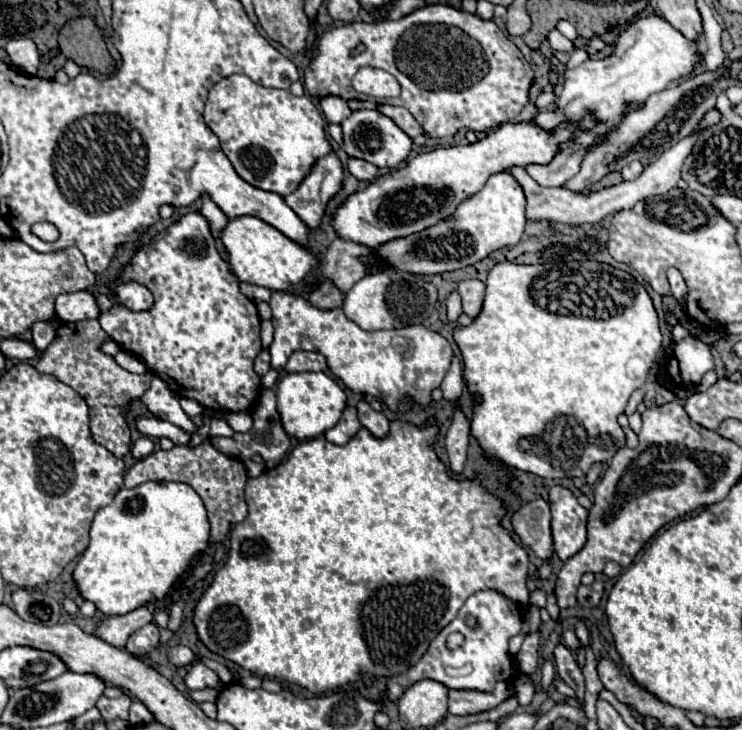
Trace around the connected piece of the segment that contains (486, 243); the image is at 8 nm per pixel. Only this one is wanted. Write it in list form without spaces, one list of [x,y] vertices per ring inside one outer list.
[[[495,173],[487,179],[479,193],[461,201],[451,217],[423,229],[421,233],[391,239],[377,249],[371,249],[367,255],[361,255],[359,259],[367,265],[369,273],[377,273],[381,269],[415,275],[457,271],[485,259],[501,247],[519,243],[525,223],[525,195],[521,187],[517,187],[517,181],[509,173]]]

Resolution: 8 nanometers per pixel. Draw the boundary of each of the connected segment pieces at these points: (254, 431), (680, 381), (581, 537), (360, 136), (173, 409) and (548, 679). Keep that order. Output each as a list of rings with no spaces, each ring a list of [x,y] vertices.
[[[271,389],[261,391],[259,401],[255,405],[255,423],[247,433],[235,433],[233,437],[209,437],[209,441],[217,451],[225,453],[227,457],[245,461],[245,459],[251,459],[253,455],[261,455],[265,459],[267,467],[275,467],[289,449],[289,435],[285,433],[283,423],[281,423],[281,415],[277,413],[275,393]]]
[[[691,335],[677,341],[673,357],[667,363],[667,371],[679,387],[697,385],[709,369],[713,369],[713,355],[709,345]]]
[[[563,485],[549,489],[549,507],[553,549],[561,561],[567,561],[587,541],[587,509]]]
[[[353,111],[349,119],[345,119],[341,123],[343,127],[343,149],[349,157],[357,157],[357,159],[367,159],[369,163],[377,165],[377,167],[397,167],[399,163],[403,163],[411,151],[411,139],[383,113],[379,111]]]
[[[155,375],[155,381],[151,383],[149,391],[141,397],[141,401],[149,407],[149,411],[155,417],[173,423],[173,425],[177,425],[179,429],[183,429],[187,433],[197,431],[197,425],[183,413],[183,409],[179,405],[179,397],[169,391],[167,383],[161,377]]]
[[[549,660],[544,661],[544,663],[541,666],[541,675],[542,678],[540,685],[544,689],[548,689],[555,678],[555,667],[552,661]]]

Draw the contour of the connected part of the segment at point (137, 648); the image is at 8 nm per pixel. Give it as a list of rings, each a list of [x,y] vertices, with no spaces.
[[[149,623],[141,631],[133,633],[127,641],[127,651],[133,655],[147,655],[151,649],[155,649],[157,643],[157,625]]]

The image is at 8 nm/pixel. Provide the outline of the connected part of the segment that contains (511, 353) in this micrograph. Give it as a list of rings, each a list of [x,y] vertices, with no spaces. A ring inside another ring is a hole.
[[[503,261],[489,271],[485,283],[487,283],[487,291],[481,313],[471,321],[471,325],[457,327],[453,333],[453,339],[463,357],[463,377],[467,381],[467,391],[471,393],[471,397],[479,401],[473,405],[473,417],[471,417],[471,435],[477,439],[479,447],[485,453],[499,457],[509,467],[549,479],[581,477],[581,473],[585,475],[595,461],[609,463],[609,459],[613,459],[613,455],[621,447],[625,447],[625,433],[617,423],[617,415],[627,407],[631,393],[645,385],[647,375],[655,365],[661,349],[663,335],[659,331],[659,319],[645,287],[639,285],[629,273],[597,261],[581,261],[581,263],[571,261],[571,263],[545,263],[545,265],[517,265]]]

